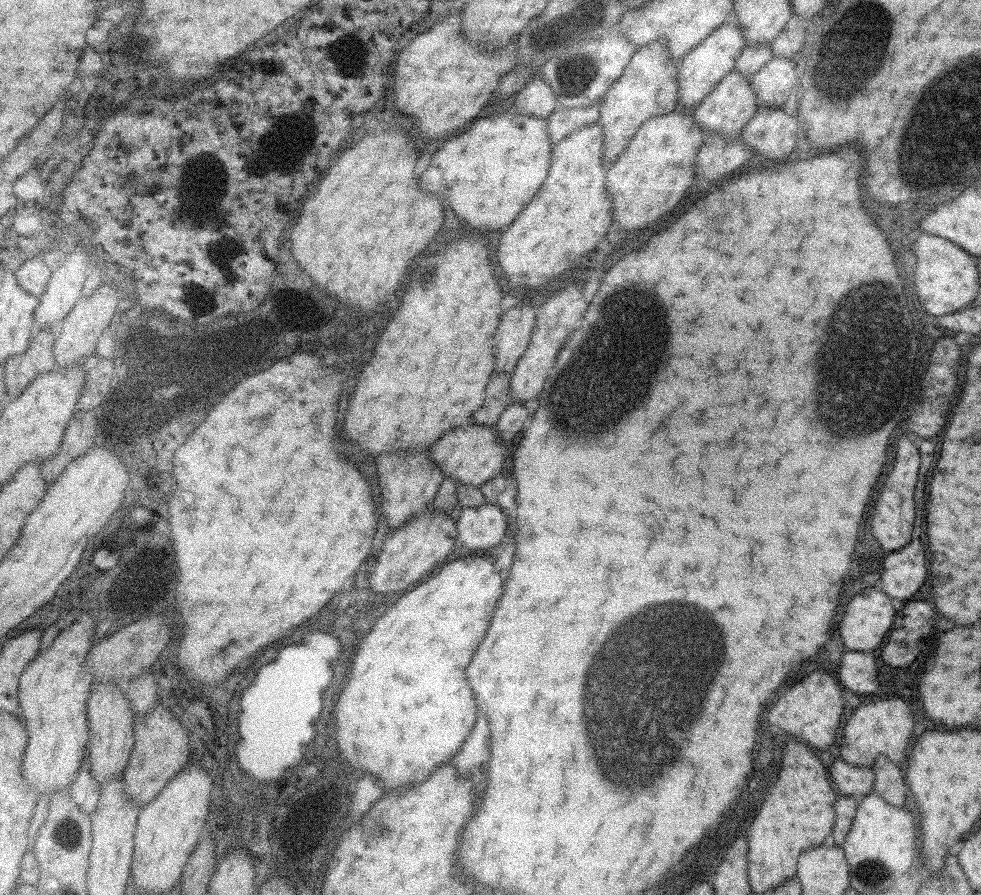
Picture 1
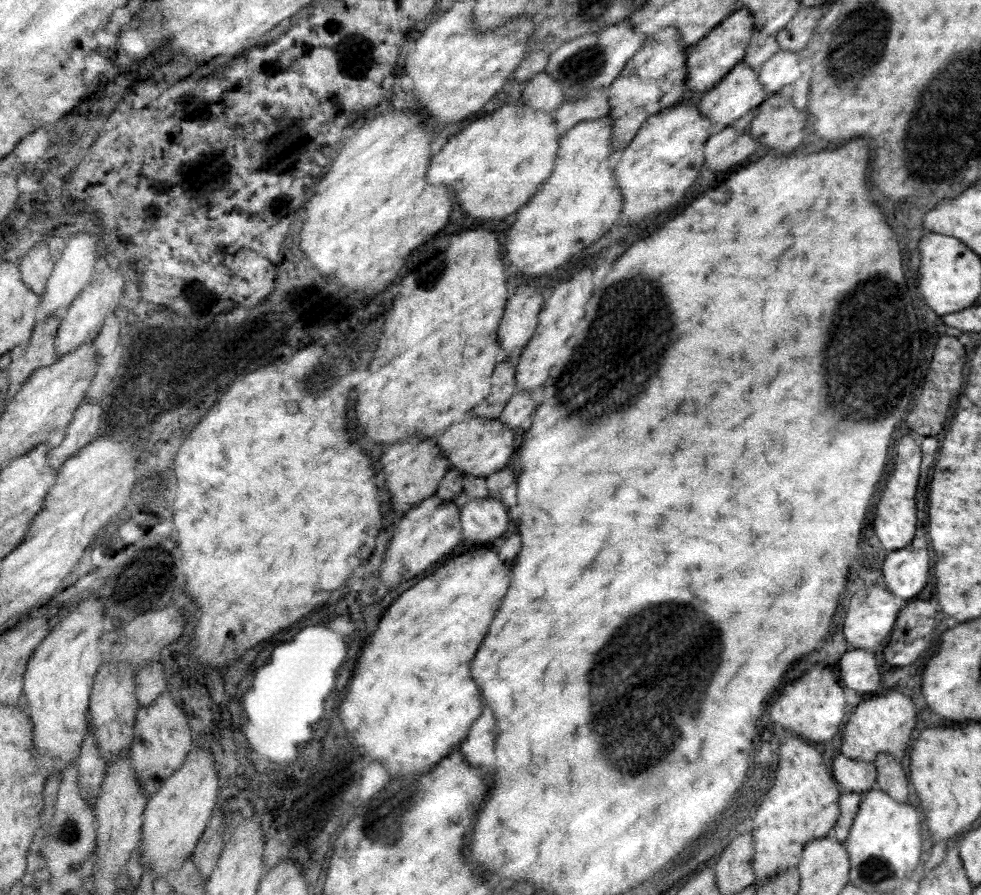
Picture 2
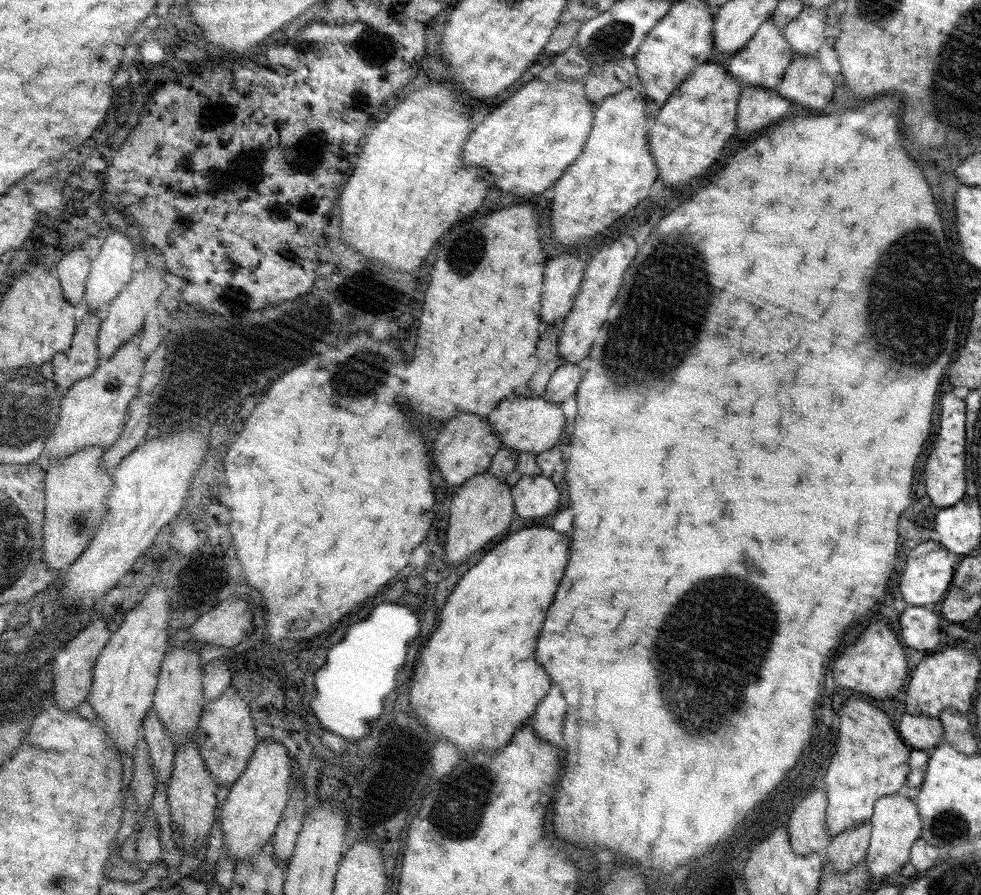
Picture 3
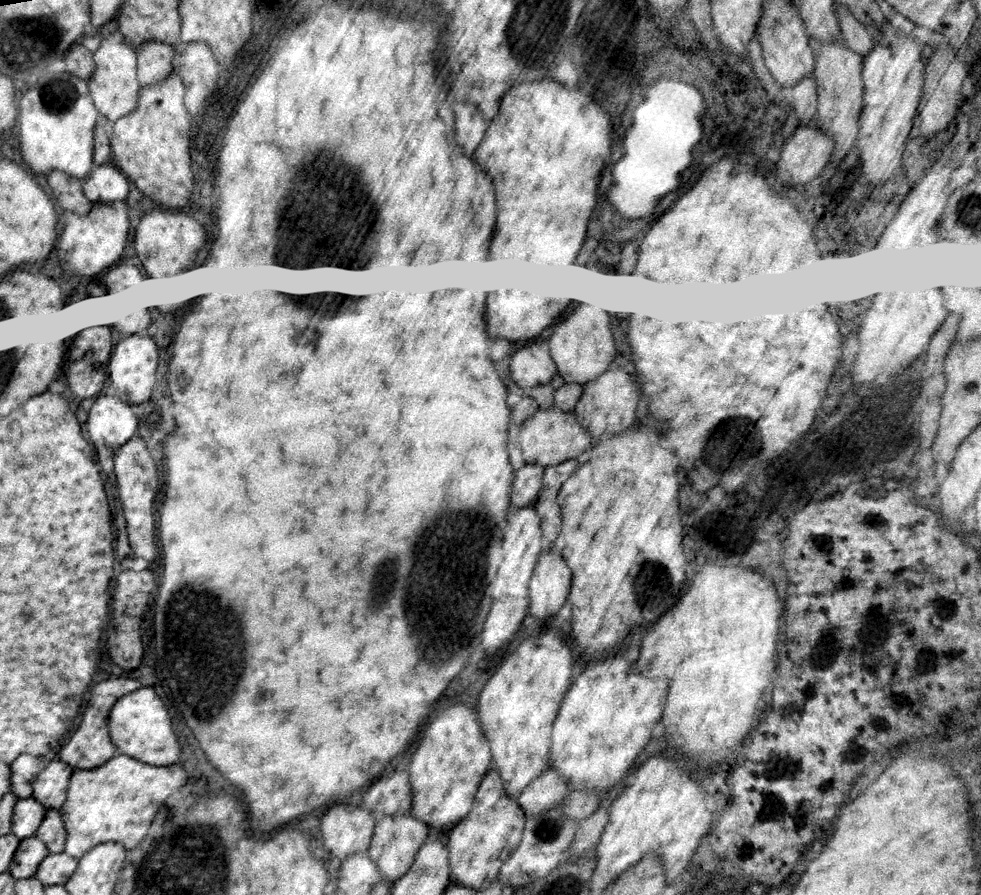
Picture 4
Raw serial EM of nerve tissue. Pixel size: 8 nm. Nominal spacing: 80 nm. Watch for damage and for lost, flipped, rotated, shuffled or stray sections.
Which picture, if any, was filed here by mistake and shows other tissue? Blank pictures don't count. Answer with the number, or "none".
none

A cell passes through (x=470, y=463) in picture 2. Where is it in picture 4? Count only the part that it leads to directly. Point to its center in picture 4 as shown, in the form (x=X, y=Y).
(x=549, y=436)

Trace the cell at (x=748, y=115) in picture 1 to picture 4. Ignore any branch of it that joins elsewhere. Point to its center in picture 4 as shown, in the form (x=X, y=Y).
(x=392, y=846)

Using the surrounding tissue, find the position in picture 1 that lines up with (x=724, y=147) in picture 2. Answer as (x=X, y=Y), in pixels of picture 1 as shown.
(x=724, y=147)

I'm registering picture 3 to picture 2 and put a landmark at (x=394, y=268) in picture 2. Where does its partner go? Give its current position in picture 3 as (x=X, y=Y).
(x=427, y=260)

